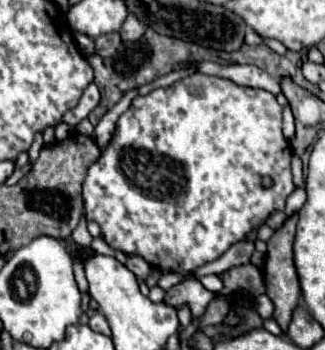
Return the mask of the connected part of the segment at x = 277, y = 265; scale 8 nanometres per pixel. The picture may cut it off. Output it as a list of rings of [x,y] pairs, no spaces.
[[[291,215],[283,227],[279,227],[275,231],[275,235],[267,241],[267,259],[265,259],[265,283],[267,283],[267,295],[269,299],[275,303],[275,315],[273,319],[281,325],[281,329],[285,331],[289,321],[291,321],[291,313],[299,303],[301,297],[301,287],[299,287],[299,277],[297,277],[297,269],[295,269],[295,261],[293,261],[293,241],[295,241],[295,227],[297,227],[297,215]]]

